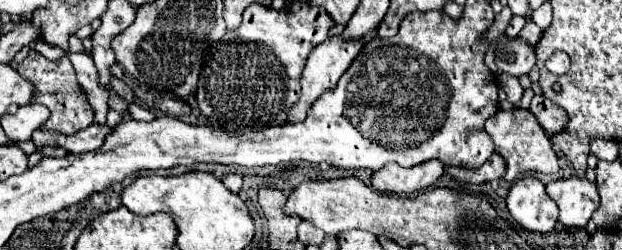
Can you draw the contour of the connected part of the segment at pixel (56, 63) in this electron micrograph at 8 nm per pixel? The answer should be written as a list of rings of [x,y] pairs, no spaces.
[[[31,50],[29,56],[19,64],[19,74],[35,84],[33,102],[41,102],[51,110],[51,118],[41,126],[43,130],[55,130],[57,134],[69,136],[75,134],[75,130],[87,128],[93,123],[93,110],[75,80],[75,70],[69,60],[47,60],[39,52]]]

